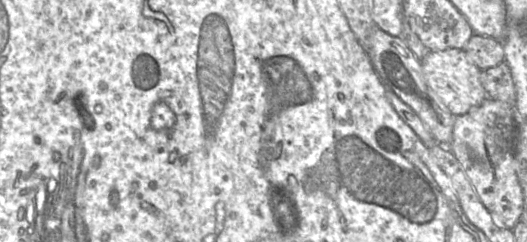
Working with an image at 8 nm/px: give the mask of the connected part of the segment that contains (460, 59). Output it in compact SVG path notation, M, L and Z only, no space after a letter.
M463 49L431 51L421 61L425 82L440 104L455 117L479 106L487 93L481 82L481 70L467 57Z

